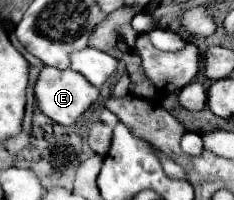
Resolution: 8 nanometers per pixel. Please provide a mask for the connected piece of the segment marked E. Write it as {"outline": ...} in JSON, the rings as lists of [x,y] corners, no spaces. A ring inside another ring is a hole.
{"outline":[[[43,68],[37,84],[35,84],[35,96],[37,96],[37,106],[43,114],[47,114],[51,120],[57,124],[71,126],[77,122],[79,116],[83,116],[91,104],[97,102],[99,98],[99,88],[93,88],[79,72],[75,70],[57,70],[57,68]]]}

